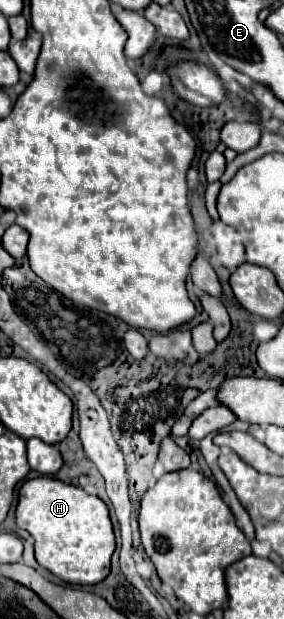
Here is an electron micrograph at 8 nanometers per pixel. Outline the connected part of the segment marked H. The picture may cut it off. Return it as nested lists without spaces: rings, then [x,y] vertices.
[[[54,477],[28,479],[20,487],[18,505],[16,505],[16,525],[28,531],[36,539],[34,543],[36,561],[58,579],[72,585],[96,585],[108,577],[110,557],[114,553],[114,531],[112,531],[112,521],[108,517],[108,507],[100,497],[88,495],[84,489]]]

